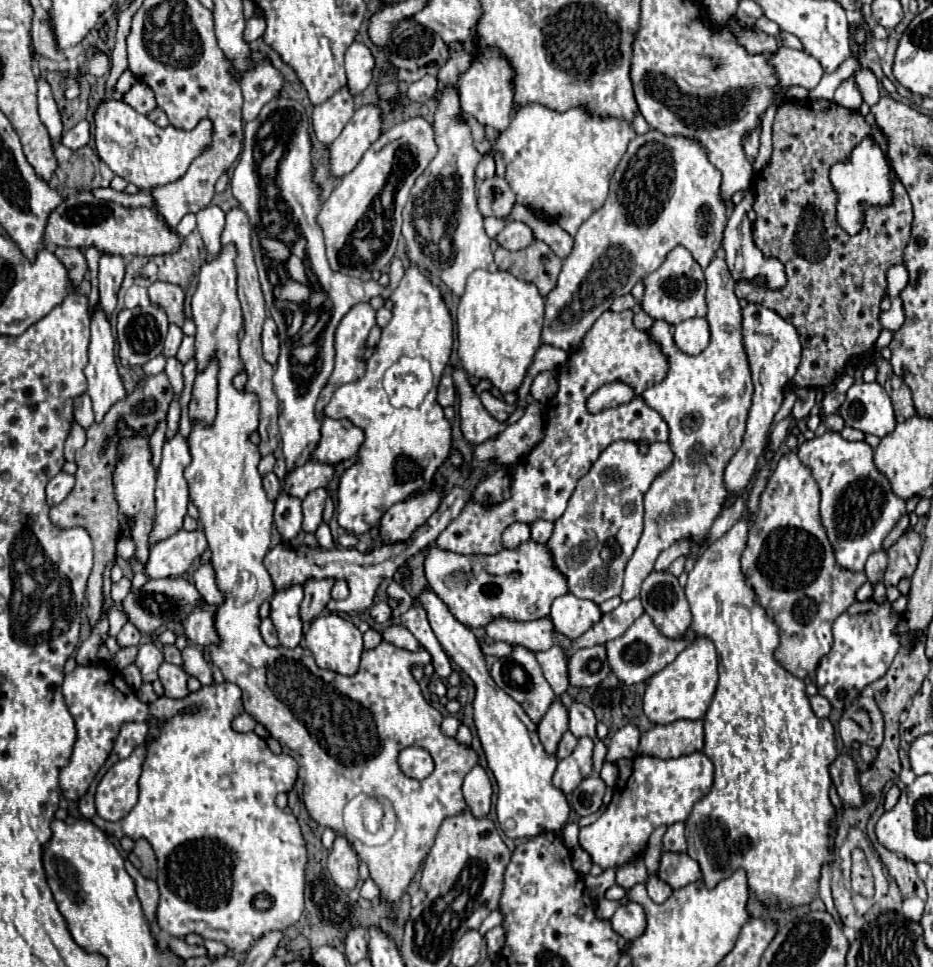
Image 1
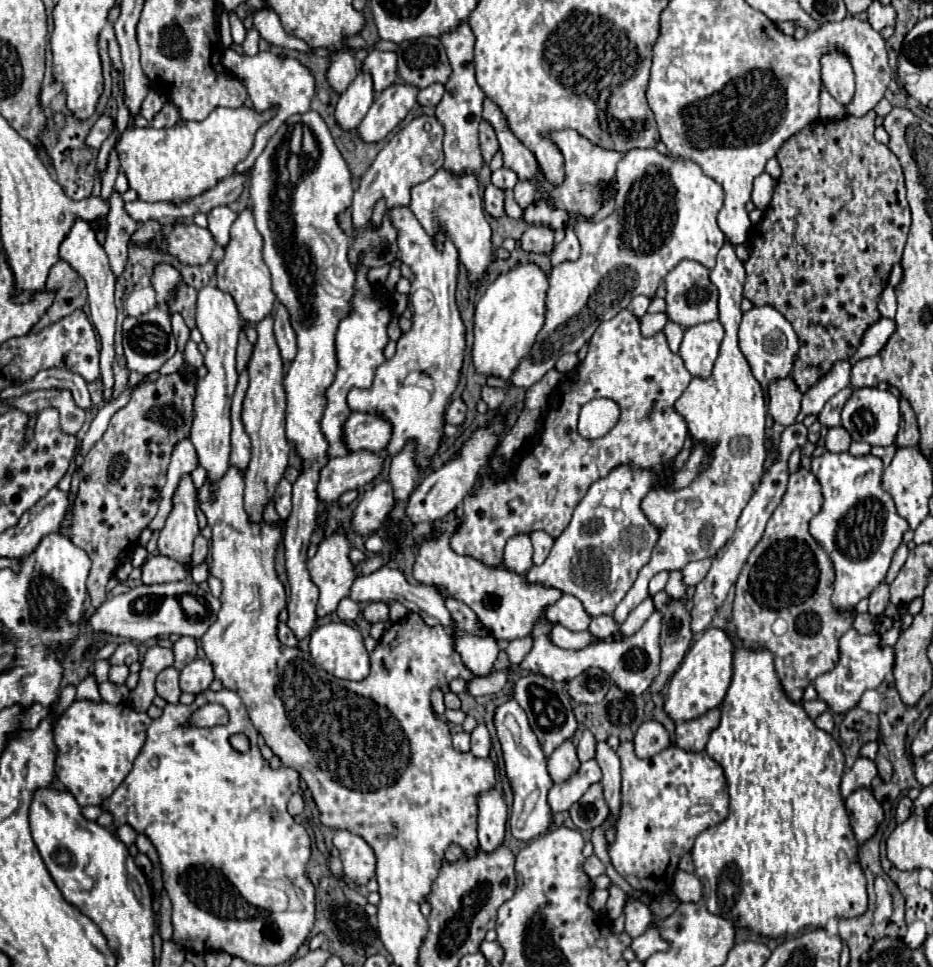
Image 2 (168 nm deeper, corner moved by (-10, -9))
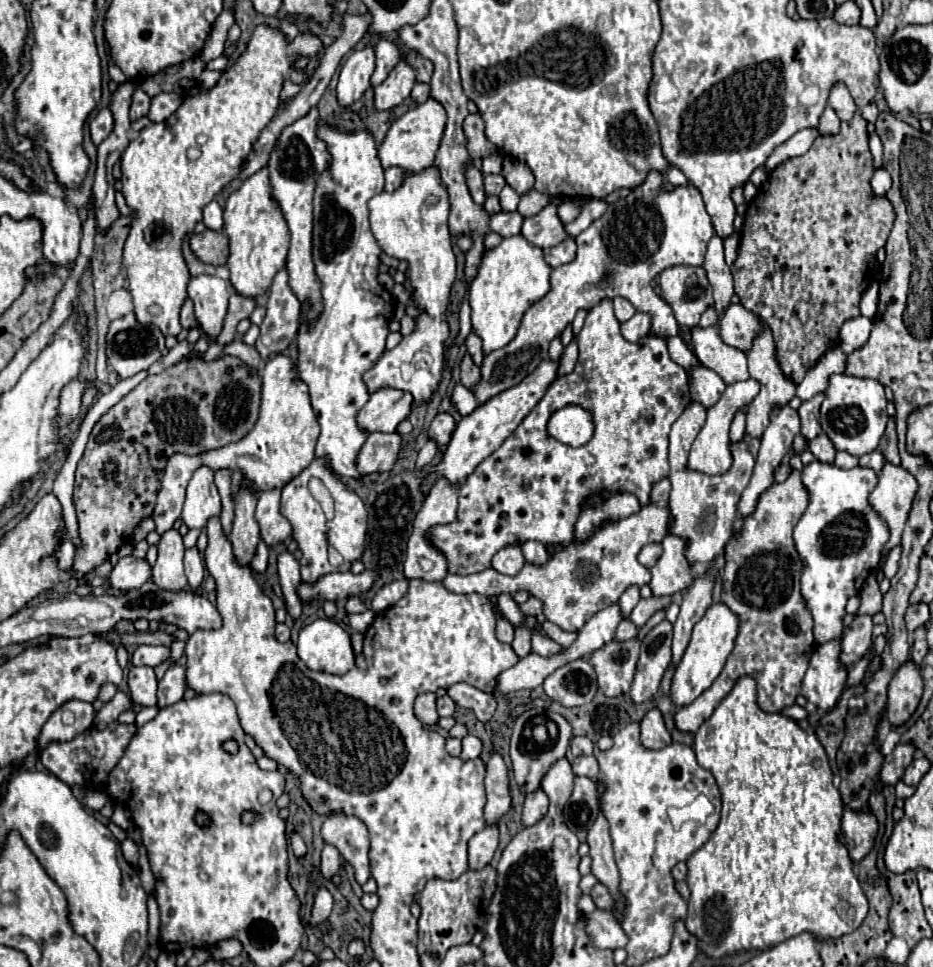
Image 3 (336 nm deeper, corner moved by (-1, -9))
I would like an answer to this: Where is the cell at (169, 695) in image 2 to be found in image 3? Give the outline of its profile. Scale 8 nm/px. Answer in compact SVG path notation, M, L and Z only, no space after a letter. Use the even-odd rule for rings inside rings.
M150 666L132 668L128 674L128 688L130 688L130 696L136 704L154 706L158 702L158 698L156 698L158 680L154 674L154 668L150 668Z

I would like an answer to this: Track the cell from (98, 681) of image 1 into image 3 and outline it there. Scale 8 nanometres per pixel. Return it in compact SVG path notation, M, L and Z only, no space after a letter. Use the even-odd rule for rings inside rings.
M118 720L108 724L104 730L92 726L68 742L50 742L46 748L40 750L40 762L50 774L54 774L58 780L66 782L68 786L104 788L110 770L120 762L136 730L138 730L136 724L120 724Z

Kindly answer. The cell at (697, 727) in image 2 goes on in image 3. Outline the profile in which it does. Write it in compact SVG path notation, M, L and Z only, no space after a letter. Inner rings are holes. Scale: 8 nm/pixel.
M764 494L760 496L760 502L754 510L754 514L744 522L742 538L728 542L724 556L726 556L726 568L722 572L722 602L738 616L738 636L732 654L726 660L724 670L716 678L716 682L702 692L690 706L678 708L674 722L680 732L696 732L704 720L708 720L714 712L714 708L720 704L720 700L732 690L734 682L748 674L758 684L758 706L764 712L782 712L786 706L792 706L802 684L802 676L808 668L808 662L816 650L814 642L814 620L810 618L810 610L806 606L806 600L800 592L800 576L802 576L802 560L798 558L792 530L798 524L798 518L802 518L806 506L810 502L810 496L806 494L806 502L764 502Z

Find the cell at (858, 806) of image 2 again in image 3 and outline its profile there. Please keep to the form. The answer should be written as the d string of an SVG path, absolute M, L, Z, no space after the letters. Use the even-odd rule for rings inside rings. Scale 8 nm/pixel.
M844 810L842 816L842 832L840 842L848 848L850 858L860 862L870 848L874 846L874 838L878 832L878 822L868 810Z

